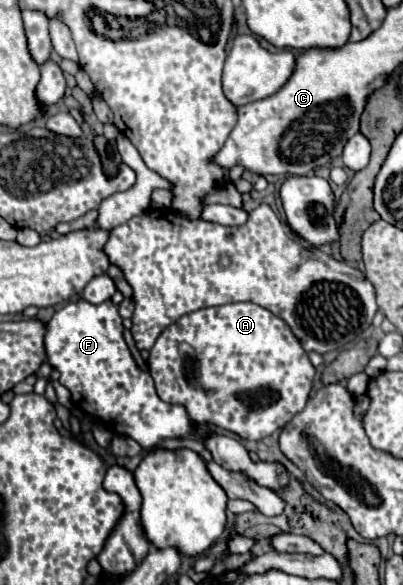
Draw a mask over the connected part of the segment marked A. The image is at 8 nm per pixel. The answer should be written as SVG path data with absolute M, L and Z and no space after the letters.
M252 302L182 316L160 334L148 366L164 402L182 404L198 424L218 426L248 440L270 436L304 410L316 374L286 322Z

